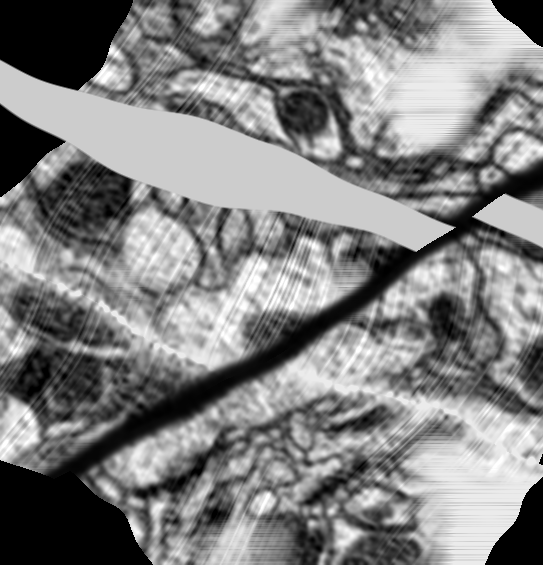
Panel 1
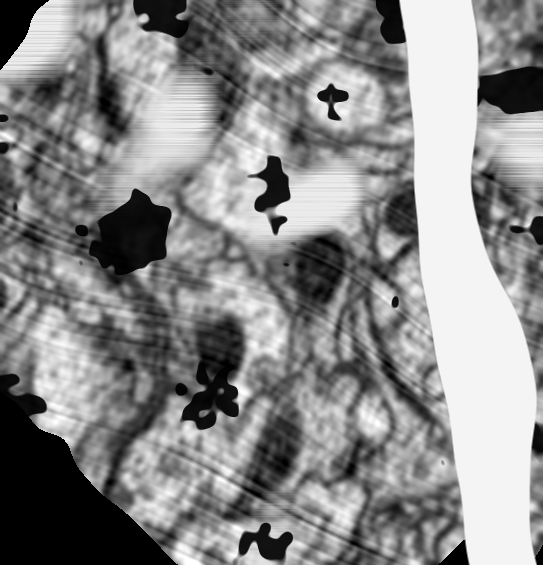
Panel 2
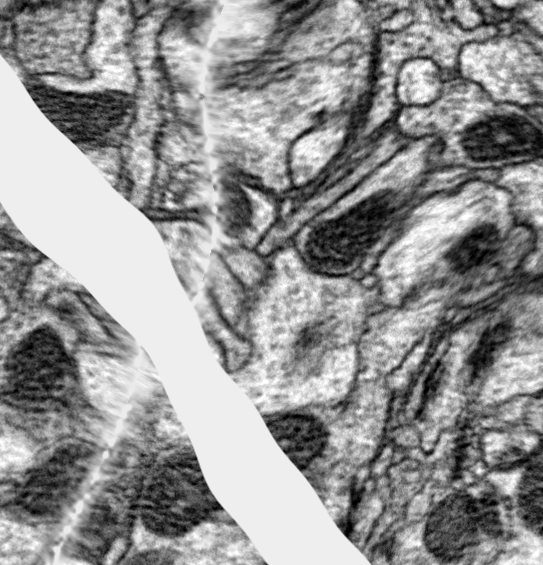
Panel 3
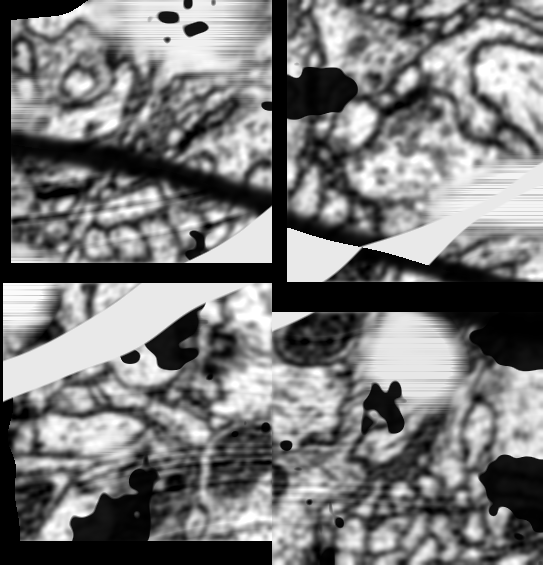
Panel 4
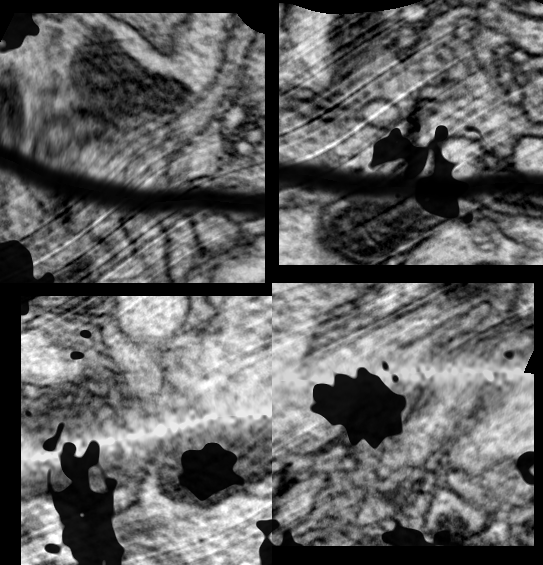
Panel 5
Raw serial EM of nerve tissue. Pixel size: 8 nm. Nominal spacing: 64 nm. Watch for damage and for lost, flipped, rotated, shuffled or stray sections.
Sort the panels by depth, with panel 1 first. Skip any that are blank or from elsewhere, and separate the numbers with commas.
1, 3, 5, 2, 4

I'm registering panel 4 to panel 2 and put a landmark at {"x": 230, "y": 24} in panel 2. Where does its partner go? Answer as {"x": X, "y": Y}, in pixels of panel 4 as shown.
{"x": 196, "y": 469}

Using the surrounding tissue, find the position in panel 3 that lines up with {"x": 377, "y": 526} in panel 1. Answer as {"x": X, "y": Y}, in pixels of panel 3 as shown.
{"x": 523, "y": 457}

